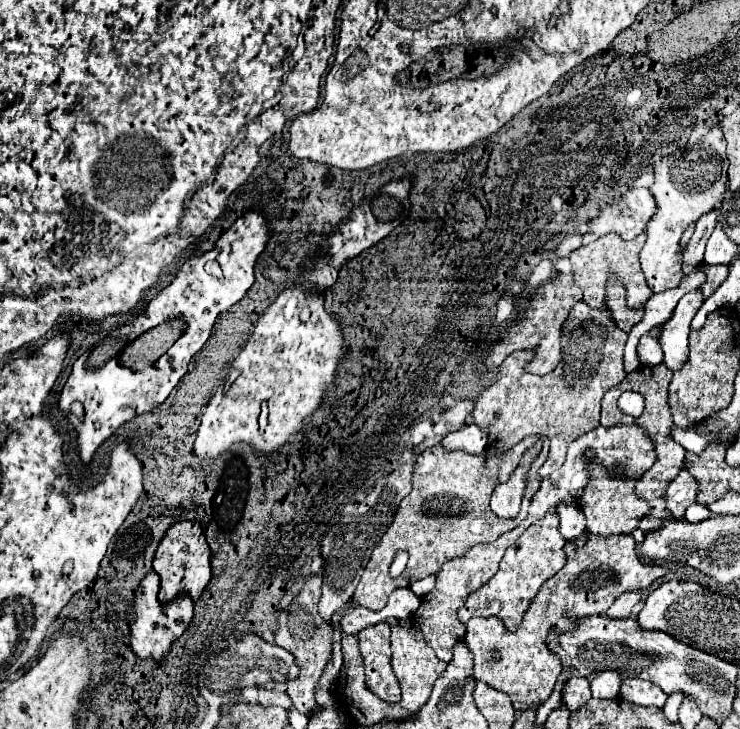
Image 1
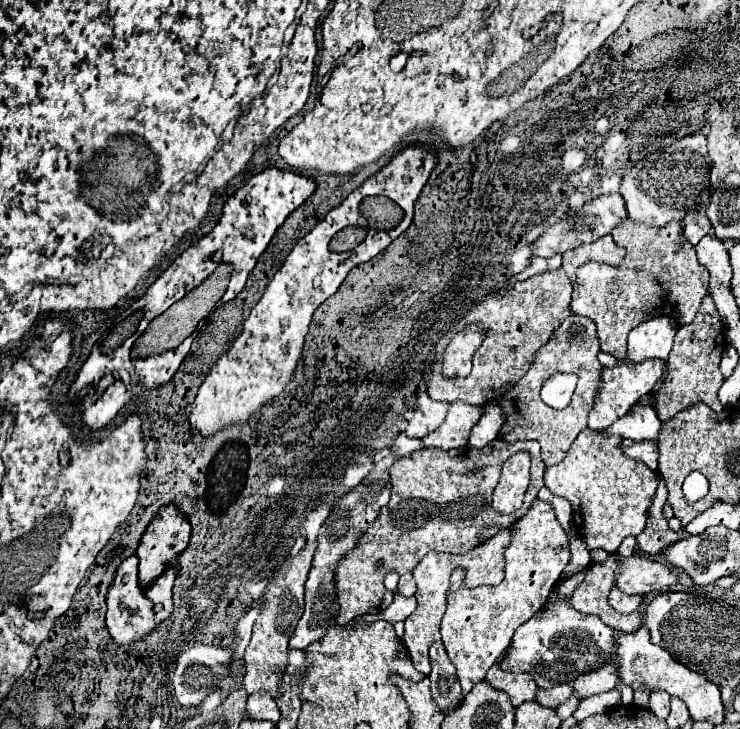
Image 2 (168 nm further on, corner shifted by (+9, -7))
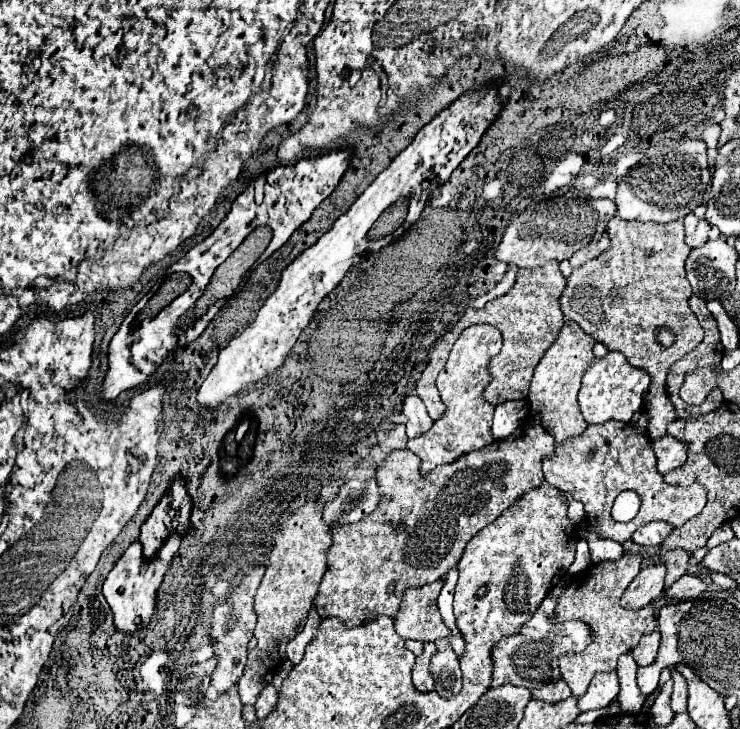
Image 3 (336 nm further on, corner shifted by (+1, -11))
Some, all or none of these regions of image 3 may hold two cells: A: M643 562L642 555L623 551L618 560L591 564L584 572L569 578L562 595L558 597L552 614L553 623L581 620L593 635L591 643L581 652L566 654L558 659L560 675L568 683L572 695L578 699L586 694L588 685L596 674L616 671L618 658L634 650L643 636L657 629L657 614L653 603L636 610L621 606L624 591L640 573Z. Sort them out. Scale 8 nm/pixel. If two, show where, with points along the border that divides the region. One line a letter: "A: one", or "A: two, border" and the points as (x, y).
A: one

